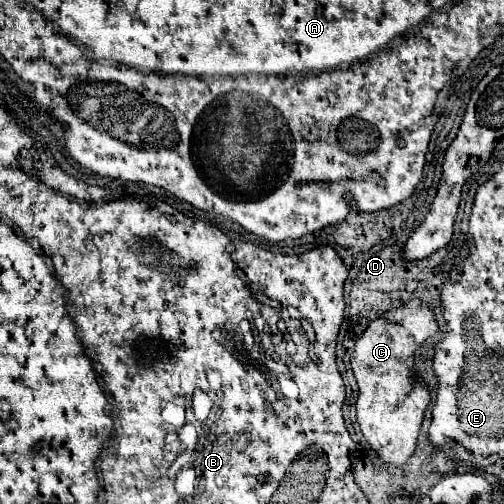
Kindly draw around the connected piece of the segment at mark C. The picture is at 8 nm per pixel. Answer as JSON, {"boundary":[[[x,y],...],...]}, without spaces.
{"boundary":[[[413,297],[409,303],[387,311],[369,323],[365,333],[355,341],[351,367],[357,379],[357,423],[373,451],[395,467],[401,467],[415,451],[423,413],[429,405],[429,389],[415,383],[419,351],[425,341],[439,333],[433,311]]]}

